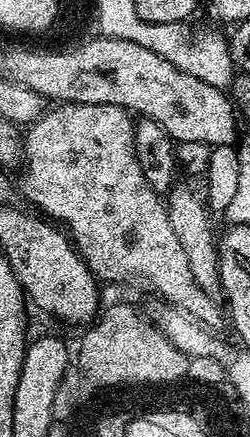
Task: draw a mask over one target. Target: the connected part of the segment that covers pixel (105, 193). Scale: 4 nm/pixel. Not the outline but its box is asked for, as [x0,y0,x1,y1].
[18,102,226,330]

